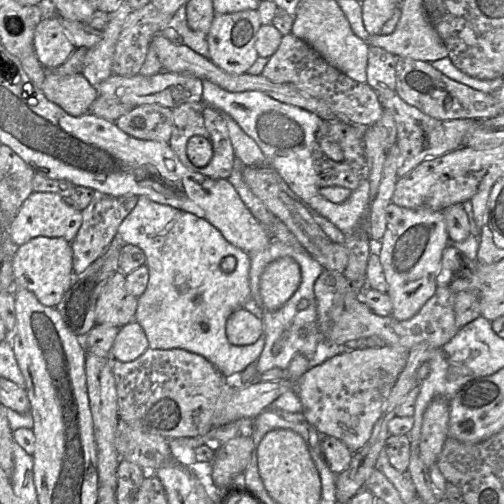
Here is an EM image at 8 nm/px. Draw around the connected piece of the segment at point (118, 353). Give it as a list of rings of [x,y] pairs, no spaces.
[[[136,321],[122,326],[114,340],[110,357],[121,362],[131,362],[149,348],[143,328]]]

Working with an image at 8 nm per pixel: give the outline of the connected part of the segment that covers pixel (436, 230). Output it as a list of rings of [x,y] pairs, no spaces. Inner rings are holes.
[[[390,203],[386,208],[387,226],[381,239],[379,259],[388,284],[395,319],[404,321],[415,316],[434,295],[441,259],[449,245],[449,235],[442,211],[407,209]]]

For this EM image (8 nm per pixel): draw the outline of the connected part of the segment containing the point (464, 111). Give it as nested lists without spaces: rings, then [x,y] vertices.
[[[396,57],[396,93],[405,103],[443,121],[485,120],[503,114],[500,104],[491,94],[479,92],[450,79],[429,62],[406,57]]]

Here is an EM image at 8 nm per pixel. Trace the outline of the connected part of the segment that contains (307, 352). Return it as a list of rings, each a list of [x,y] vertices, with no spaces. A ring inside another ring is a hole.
[[[271,241],[270,245],[258,252],[250,255],[249,284],[251,297],[259,307],[263,308],[263,325],[265,334],[265,344],[263,351],[256,361],[259,375],[272,368],[288,369],[293,357],[302,354],[310,361],[310,368],[321,364],[327,360],[322,355],[322,346],[325,344],[320,325],[317,320],[317,305],[314,296],[314,284],[324,268],[309,255],[305,250],[299,250],[292,246],[285,245],[278,241]],[[291,257],[300,267],[301,281],[299,287],[288,301],[275,311],[266,310],[260,293],[260,279],[264,269],[273,261],[280,258]],[[275,344],[280,344],[281,350],[278,354],[273,354]]]

